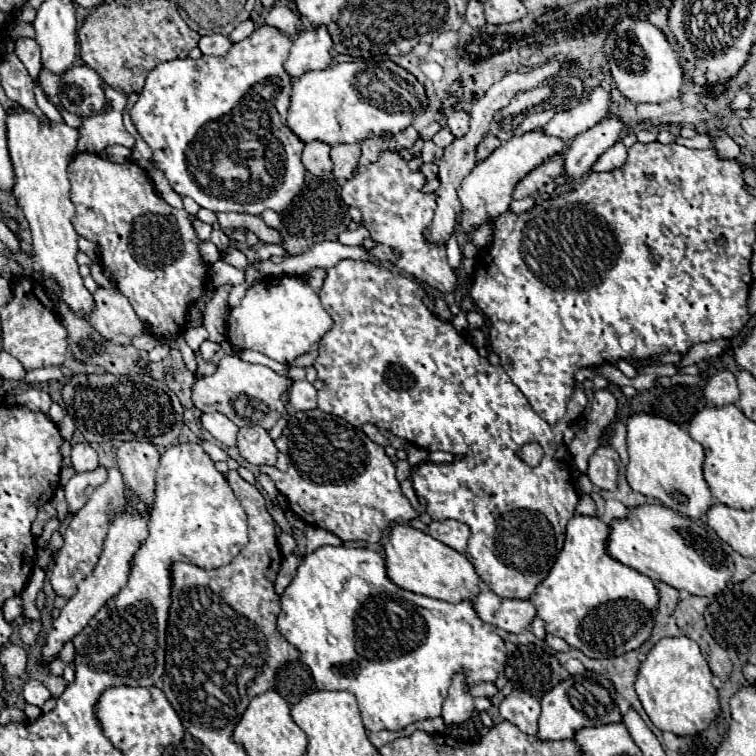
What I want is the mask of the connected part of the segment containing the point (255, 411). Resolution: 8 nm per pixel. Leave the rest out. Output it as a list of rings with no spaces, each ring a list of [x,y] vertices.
[[[223,356],[215,374],[195,382],[191,400],[201,412],[223,412],[237,426],[261,426],[271,430],[277,420],[287,414],[283,394],[289,392],[291,384],[291,378],[281,376],[267,366],[249,364],[237,356]]]

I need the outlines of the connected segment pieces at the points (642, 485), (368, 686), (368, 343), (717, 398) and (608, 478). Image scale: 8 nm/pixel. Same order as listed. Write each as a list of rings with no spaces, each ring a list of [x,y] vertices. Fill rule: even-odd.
[[[635,414],[627,422],[627,448],[627,482],[635,492],[655,498],[665,508],[671,508],[691,520],[703,518],[715,504],[703,478],[703,446],[695,442],[681,426],[651,414]]]
[[[321,546],[315,552],[307,554],[305,560],[301,562],[301,566],[297,568],[295,578],[291,580],[291,584],[285,588],[283,596],[281,596],[281,614],[277,616],[277,630],[283,634],[283,638],[293,644],[299,650],[299,660],[303,664],[307,664],[311,668],[311,674],[315,678],[315,684],[319,690],[347,690],[353,696],[357,696],[359,702],[359,710],[361,710],[361,718],[367,730],[371,732],[381,732],[381,730],[401,730],[413,722],[419,720],[427,720],[427,718],[437,718],[441,714],[441,706],[447,698],[447,690],[451,686],[451,678],[453,674],[461,674],[465,676],[467,686],[471,688],[473,684],[479,682],[495,682],[495,678],[499,676],[499,672],[503,670],[503,664],[507,660],[507,652],[505,652],[505,642],[499,636],[499,628],[493,624],[483,622],[473,604],[471,602],[459,602],[459,604],[449,604],[443,600],[435,600],[435,598],[427,598],[409,590],[399,588],[397,584],[393,584],[387,576],[385,570],[385,558],[369,548],[347,548],[347,546]]]
[[[341,260],[337,266],[327,270],[327,278],[325,278],[325,284],[323,284],[323,290],[321,290],[319,298],[323,300],[323,306],[327,308],[327,312],[331,314],[335,324],[327,332],[327,336],[323,336],[323,340],[319,344],[319,356],[317,356],[315,364],[313,364],[317,368],[319,378],[327,384],[327,388],[323,388],[319,392],[319,410],[335,414],[335,416],[347,420],[349,424],[353,424],[357,428],[361,428],[365,422],[375,424],[377,428],[385,428],[385,430],[393,432],[395,436],[405,438],[411,444],[415,444],[419,448],[425,448],[429,452],[441,450],[441,452],[451,452],[455,458],[463,458],[467,462],[467,474],[469,474],[467,478],[469,480],[461,480],[459,482],[459,490],[439,490],[437,496],[441,500],[425,500],[425,494],[421,494],[419,502],[425,506],[427,514],[433,520],[455,518],[455,520],[459,520],[459,522],[463,522],[463,524],[467,524],[471,528],[471,538],[469,538],[469,546],[465,550],[465,556],[473,562],[473,566],[475,566],[477,574],[481,576],[481,580],[497,596],[513,598],[513,600],[529,600],[531,594],[535,592],[535,588],[547,578],[549,570],[553,568],[553,564],[555,564],[555,560],[557,560],[557,556],[559,556],[559,552],[563,548],[563,542],[565,542],[565,526],[567,526],[569,518],[575,514],[575,506],[579,502],[579,494],[577,494],[575,486],[571,484],[571,472],[567,470],[567,466],[563,466],[559,460],[555,460],[555,450],[563,442],[561,430],[557,426],[547,424],[539,414],[535,414],[535,410],[531,408],[531,404],[527,402],[523,392],[511,382],[511,378],[507,376],[507,372],[501,366],[493,366],[487,358],[479,356],[475,346],[463,334],[459,334],[451,322],[443,322],[437,316],[433,316],[429,312],[429,308],[423,304],[423,296],[425,296],[425,290],[423,290],[423,286],[419,282],[415,282],[411,278],[405,278],[403,274],[379,268],[379,266],[371,264],[371,262]],[[527,442],[539,442],[543,446],[543,450],[545,450],[545,460],[541,460],[539,466],[535,466],[535,468],[529,468],[521,458],[515,456],[515,452],[523,444],[527,444]]]
[[[719,370],[717,374],[713,374],[705,386],[705,398],[715,408],[723,408],[727,404],[737,404],[739,388],[737,388],[735,376],[729,370]]]
[[[599,446],[589,460],[587,476],[601,490],[617,490],[617,452],[611,446]]]

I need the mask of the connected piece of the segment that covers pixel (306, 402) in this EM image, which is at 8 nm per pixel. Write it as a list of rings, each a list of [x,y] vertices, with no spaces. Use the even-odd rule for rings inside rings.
[[[295,382],[289,392],[291,406],[295,410],[313,410],[317,408],[317,388],[311,382]]]

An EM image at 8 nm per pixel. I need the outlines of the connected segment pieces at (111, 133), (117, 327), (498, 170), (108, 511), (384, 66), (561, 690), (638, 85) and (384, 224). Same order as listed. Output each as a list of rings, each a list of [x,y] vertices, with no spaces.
[[[105,86],[105,96],[107,108],[99,116],[91,116],[91,120],[83,120],[83,126],[79,128],[81,140],[77,148],[81,152],[101,154],[109,144],[121,144],[127,148],[133,148],[135,144],[135,138],[123,126],[123,108],[127,104],[125,94]]]
[[[99,288],[95,294],[95,312],[91,312],[91,326],[113,344],[127,346],[135,336],[141,336],[145,326],[135,316],[129,300],[117,288]]]
[[[543,130],[535,132],[525,132],[523,136],[513,136],[511,140],[503,142],[487,160],[479,162],[471,174],[463,180],[459,188],[459,200],[463,206],[463,216],[461,216],[461,226],[471,232],[475,226],[481,226],[483,222],[489,222],[491,216],[493,220],[509,210],[509,204],[513,200],[513,190],[519,180],[523,180],[533,168],[541,166],[555,154],[563,154],[565,146],[569,142],[561,140],[557,136],[549,136]]]
[[[109,468],[107,472],[109,472],[107,480],[93,492],[89,502],[71,516],[69,526],[63,536],[65,544],[53,560],[51,586],[63,598],[71,598],[75,594],[75,588],[79,586],[79,582],[87,576],[87,572],[91,572],[91,568],[95,568],[95,560],[99,560],[99,552],[101,552],[103,540],[107,536],[109,524],[113,522],[115,514],[121,512],[125,506],[125,484],[123,484],[119,468]]]
[[[393,60],[385,62],[345,62],[333,64],[325,70],[305,72],[301,78],[295,80],[295,88],[291,92],[291,106],[289,106],[289,128],[303,140],[323,140],[331,146],[341,142],[365,140],[365,138],[385,138],[389,134],[397,134],[413,124],[415,116],[423,110],[425,88],[423,84],[405,68],[395,64]]]
[[[585,672],[571,676],[563,684],[557,684],[547,696],[541,700],[541,718],[539,718],[539,732],[541,740],[563,740],[573,738],[577,730],[585,726],[603,726],[609,722],[619,722],[621,712],[617,706],[617,690],[611,680],[605,680],[603,674]]]
[[[621,20],[611,38],[607,38],[603,50],[609,54],[609,66],[619,92],[633,104],[665,104],[669,100],[681,98],[681,88],[685,82],[683,68],[675,50],[669,46],[663,32],[659,32],[647,20]]]
[[[397,150],[381,152],[377,162],[359,166],[351,180],[345,180],[341,198],[347,206],[355,206],[363,214],[363,226],[377,244],[387,244],[395,250],[395,268],[411,274],[419,282],[449,294],[457,286],[455,270],[447,262],[445,244],[433,244],[427,240],[427,228],[431,226],[433,212],[437,208],[437,194],[425,194],[421,188],[427,178],[421,170],[409,170],[409,164],[399,156]]]

